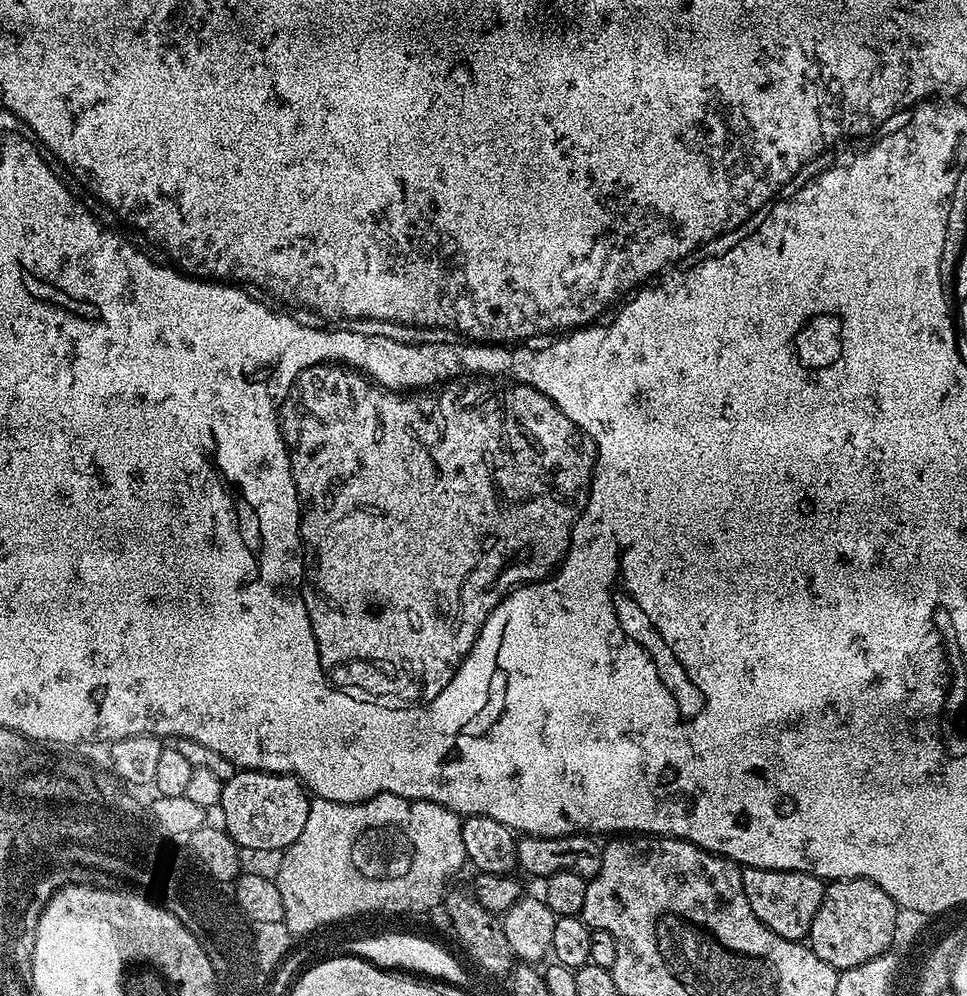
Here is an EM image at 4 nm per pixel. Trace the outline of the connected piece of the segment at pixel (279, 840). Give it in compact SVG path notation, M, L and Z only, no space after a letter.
M238 770L230 779L224 781L218 812L224 815L222 827L230 834L237 848L241 850L249 848L252 852L280 854L294 842L298 842L298 834L302 834L306 826L306 818L310 814L310 796L304 785L293 775L284 776L281 772Z

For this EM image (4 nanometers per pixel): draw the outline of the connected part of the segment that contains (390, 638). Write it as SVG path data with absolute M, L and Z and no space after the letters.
M329 362L327 364L315 364L306 370L302 370L302 374L298 374L298 378L289 386L288 393L280 401L280 411L278 413L280 433L284 435L284 442L289 451L288 461L292 467L292 477L296 483L296 496L300 499L300 538L306 565L302 591L306 614L312 623L324 677L328 679L332 687L338 689L339 692L350 694L350 698L358 698L358 702L370 702L387 708L410 708L427 704L428 701L433 700L452 681L452 676L464 660L465 654L474 646L486 618L490 618L490 614L502 603L504 597L513 588L521 584L549 579L560 567L560 563L564 561L564 555L568 553L568 547L572 541L572 528L576 524L576 519L580 516L580 513L583 512L588 501L588 491L592 488L592 473L596 467L596 443L570 418L566 418L566 414L562 414L559 406L550 398L543 396L537 388L519 382L501 382L496 378L456 378L447 386L441 387L440 390L441 392L437 396L392 392L388 388L373 384L363 372L355 368L349 368L339 362Z

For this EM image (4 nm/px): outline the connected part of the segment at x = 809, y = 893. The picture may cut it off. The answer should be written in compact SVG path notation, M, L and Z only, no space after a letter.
M744 868L742 871L742 890L746 890L746 902L750 902L750 910L754 910L754 918L762 922L774 934L787 940L803 941L807 937L810 926L814 922L814 914L818 914L818 906L822 906L822 898L826 884L819 876L811 872L787 872L786 870L770 870L769 868Z

